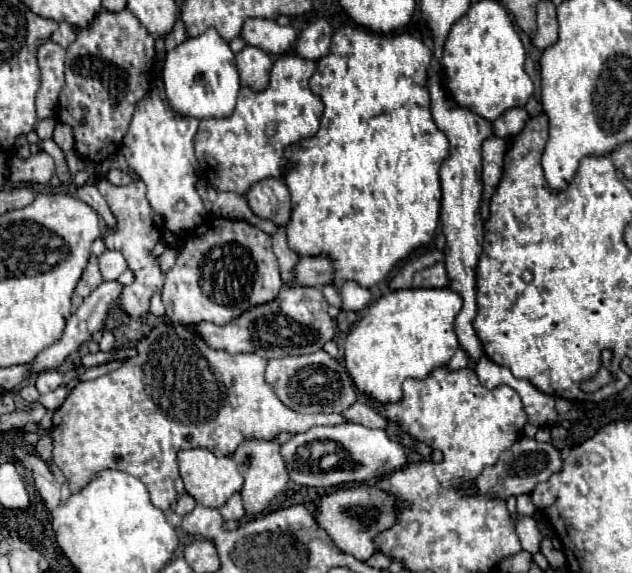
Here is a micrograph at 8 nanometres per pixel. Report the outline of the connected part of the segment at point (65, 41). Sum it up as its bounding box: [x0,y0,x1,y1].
[51,23,75,47]

